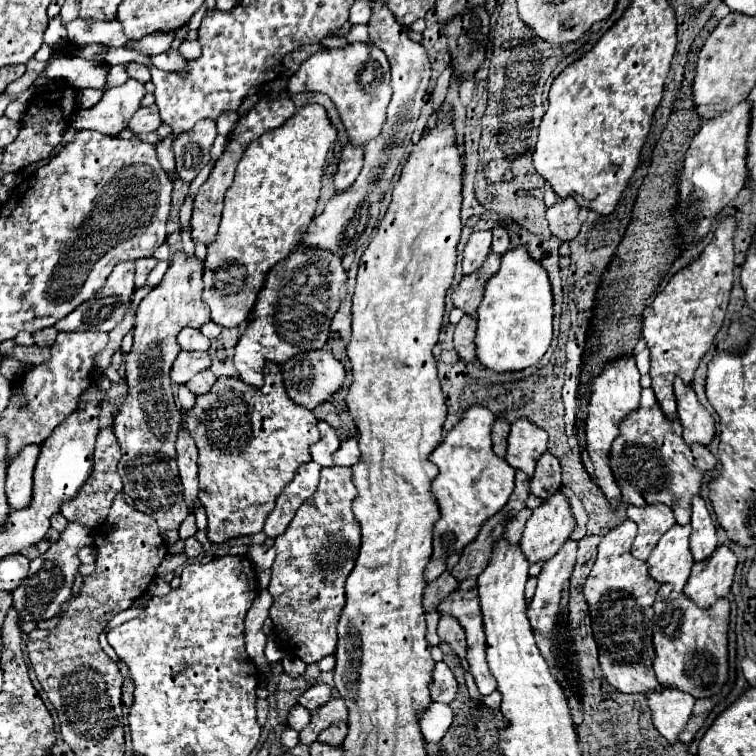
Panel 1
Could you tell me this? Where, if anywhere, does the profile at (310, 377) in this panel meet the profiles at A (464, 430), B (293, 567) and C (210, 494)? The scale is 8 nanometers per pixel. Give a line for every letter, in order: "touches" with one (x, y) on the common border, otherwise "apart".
A: apart
B: apart
C: touches (287, 393)

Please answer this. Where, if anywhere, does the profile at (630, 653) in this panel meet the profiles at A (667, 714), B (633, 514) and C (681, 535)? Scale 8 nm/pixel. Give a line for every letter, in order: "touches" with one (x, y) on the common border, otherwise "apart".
A: touches (653, 690)
B: touches (633, 541)
C: touches (650, 576)

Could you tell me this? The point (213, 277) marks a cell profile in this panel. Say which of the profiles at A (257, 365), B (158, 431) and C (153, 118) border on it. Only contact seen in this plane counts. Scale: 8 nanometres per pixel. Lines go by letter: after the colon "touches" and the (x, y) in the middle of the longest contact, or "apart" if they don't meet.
A: touches (264, 284)
B: touches (202, 292)
C: apart

